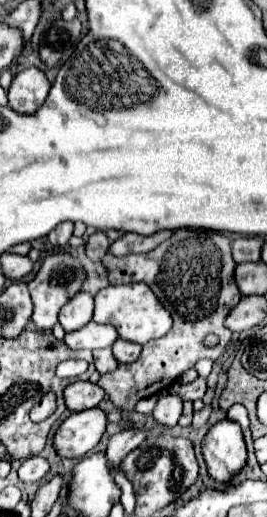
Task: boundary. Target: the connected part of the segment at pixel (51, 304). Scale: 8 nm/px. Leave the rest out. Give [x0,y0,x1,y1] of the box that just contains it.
[28,253,84,331]

